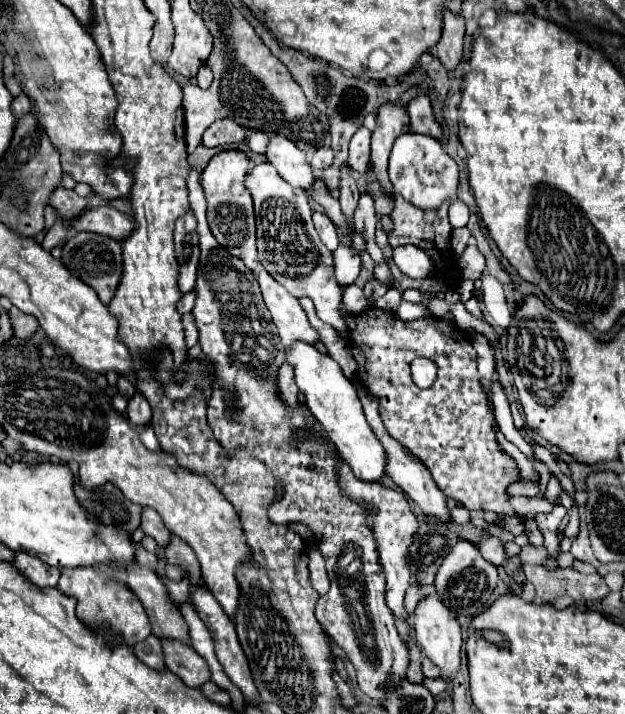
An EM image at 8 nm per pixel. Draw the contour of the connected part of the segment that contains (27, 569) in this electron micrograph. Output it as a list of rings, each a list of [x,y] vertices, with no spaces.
[[[18,552],[18,554],[14,554],[12,564],[22,574],[26,574],[26,578],[30,578],[34,584],[40,584],[40,586],[56,586],[58,578],[60,578],[58,568],[54,570],[50,564],[44,564],[38,556],[32,556],[32,554]]]

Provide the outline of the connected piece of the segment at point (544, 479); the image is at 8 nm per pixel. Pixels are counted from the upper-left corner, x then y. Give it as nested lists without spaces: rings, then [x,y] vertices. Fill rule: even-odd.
[[[533,464],[533,468],[540,475],[540,480],[539,480],[540,492],[539,492],[538,496],[540,498],[544,498],[544,493],[546,492],[547,485],[548,485],[549,480],[550,480],[549,470],[548,470],[547,466],[544,464],[543,465],[534,465]]]

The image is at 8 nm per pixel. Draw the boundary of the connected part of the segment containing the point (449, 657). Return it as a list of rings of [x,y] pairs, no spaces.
[[[430,592],[420,600],[416,606],[416,620],[414,620],[414,632],[416,640],[422,648],[422,652],[432,660],[434,666],[440,668],[440,676],[448,682],[452,682],[454,674],[460,672],[460,650],[462,650],[462,632],[456,616],[444,608],[442,600],[436,596],[436,592]]]

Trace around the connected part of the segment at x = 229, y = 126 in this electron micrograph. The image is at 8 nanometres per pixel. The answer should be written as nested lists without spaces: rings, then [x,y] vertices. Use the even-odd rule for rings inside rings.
[[[216,120],[202,136],[202,142],[206,146],[222,146],[232,142],[244,142],[246,130],[238,126],[234,120]]]

